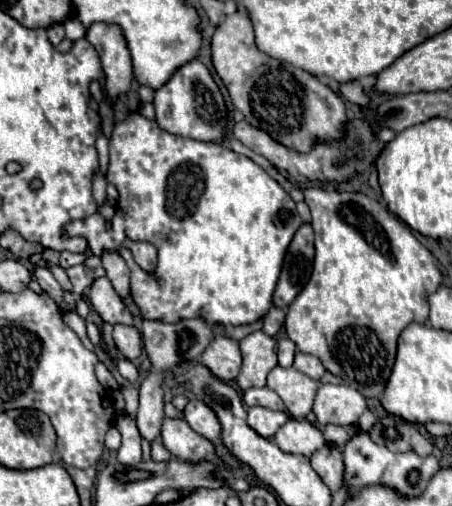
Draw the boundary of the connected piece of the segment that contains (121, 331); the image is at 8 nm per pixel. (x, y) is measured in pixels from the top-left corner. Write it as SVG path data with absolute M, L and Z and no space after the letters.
M115 325L113 329L113 341L119 349L119 353L127 359L137 359L141 355L141 335L135 327L129 325Z

